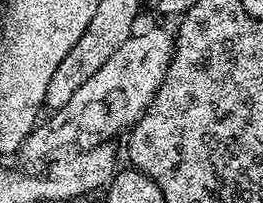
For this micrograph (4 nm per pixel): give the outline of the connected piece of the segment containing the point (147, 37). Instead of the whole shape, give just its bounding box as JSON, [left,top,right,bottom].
[19,27,175,163]

